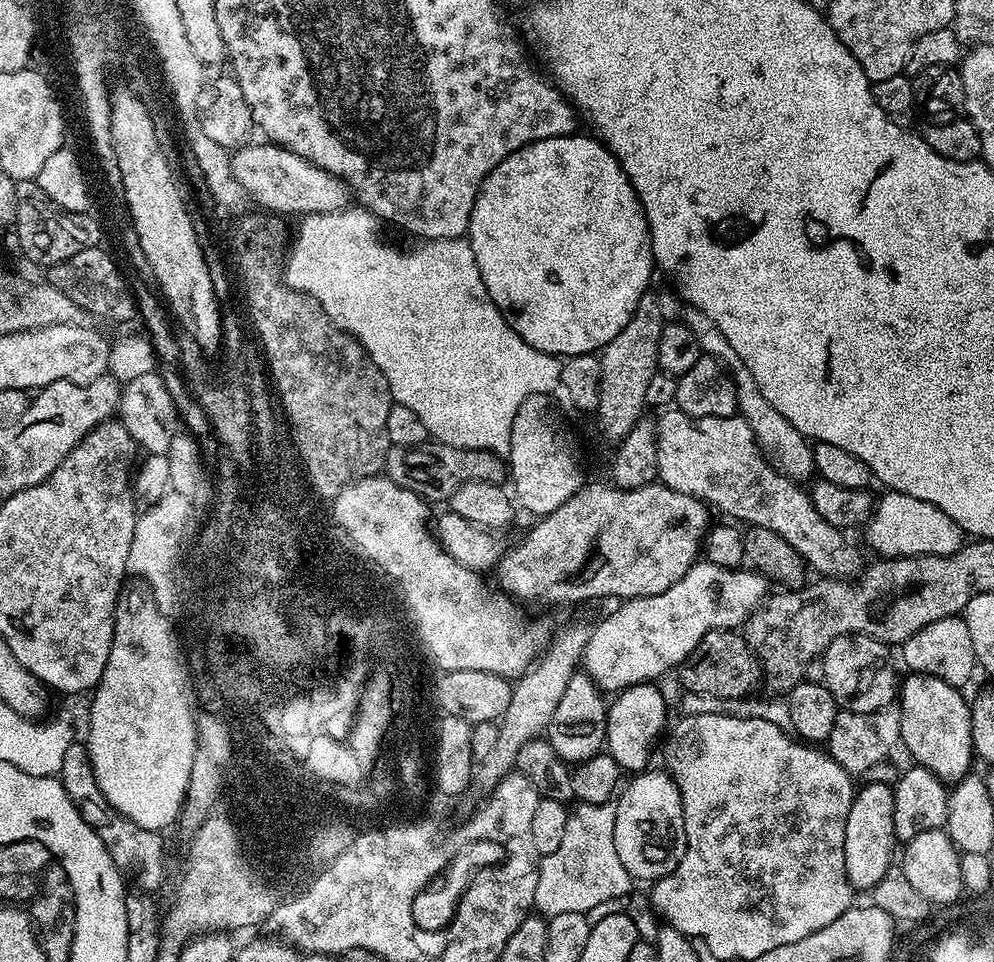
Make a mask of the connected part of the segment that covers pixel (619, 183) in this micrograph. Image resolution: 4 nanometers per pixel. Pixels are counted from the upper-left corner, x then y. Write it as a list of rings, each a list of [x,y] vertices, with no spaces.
[[[580,135],[536,140],[498,162],[476,195],[466,233],[482,282],[510,327],[534,350],[557,358],[603,350],[630,322],[654,273],[652,239],[634,186],[599,139]]]

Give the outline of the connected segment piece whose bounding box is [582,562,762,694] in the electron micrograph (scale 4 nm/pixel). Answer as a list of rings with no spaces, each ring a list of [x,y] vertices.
[[[697,562],[693,564],[692,569],[680,579],[674,582],[674,586],[670,586],[670,590],[666,590],[662,594],[654,594],[653,596],[635,596],[633,600],[623,601],[600,625],[595,625],[592,628],[592,637],[588,640],[588,645],[584,651],[584,658],[582,661],[583,671],[588,673],[588,677],[596,683],[596,687],[608,694],[616,694],[625,688],[634,687],[636,684],[647,684],[649,682],[659,681],[659,676],[664,676],[668,671],[679,669],[680,665],[685,660],[689,659],[699,649],[702,638],[707,632],[719,632],[721,630],[736,630],[747,621],[748,617],[756,611],[758,605],[761,603],[762,596],[756,593],[756,587],[762,583],[761,577],[755,571],[747,570],[733,570],[731,568],[723,568],[722,566],[714,566],[707,562]]]

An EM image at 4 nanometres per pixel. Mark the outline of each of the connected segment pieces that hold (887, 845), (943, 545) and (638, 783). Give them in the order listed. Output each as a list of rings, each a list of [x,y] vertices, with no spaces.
[[[868,782],[868,785],[861,792],[859,789],[853,795],[850,814],[846,818],[846,842],[844,843],[846,872],[853,889],[860,890],[860,888],[864,888],[864,890],[870,890],[873,888],[878,882],[878,878],[882,878],[882,874],[886,874],[886,870],[893,867],[892,851],[896,847],[898,848],[898,841],[894,828],[894,794],[892,788],[887,783]]]
[[[891,490],[875,501],[872,517],[868,519],[868,544],[880,558],[901,558],[903,556],[953,556],[966,543],[966,533],[938,506],[910,498],[901,492]]]
[[[641,771],[619,793],[614,807],[614,843],[618,857],[632,878],[655,882],[670,875],[682,862],[688,839],[684,829],[684,807],[678,786],[667,771]]]

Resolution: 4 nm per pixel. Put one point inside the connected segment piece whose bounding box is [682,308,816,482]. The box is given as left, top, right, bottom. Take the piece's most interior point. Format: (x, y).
(788, 451)

